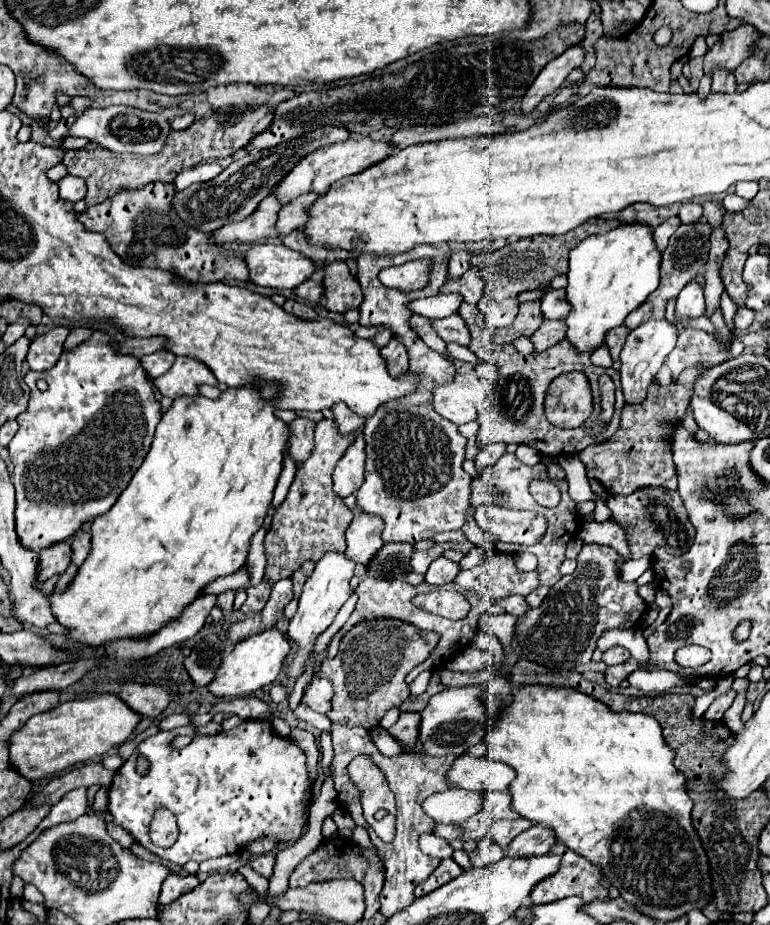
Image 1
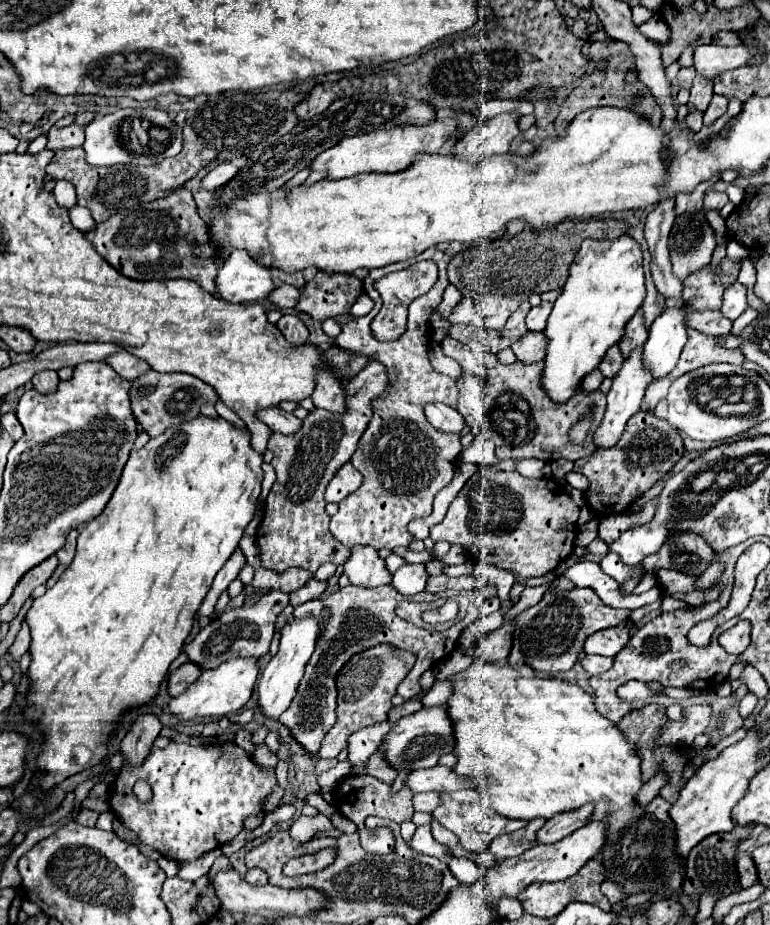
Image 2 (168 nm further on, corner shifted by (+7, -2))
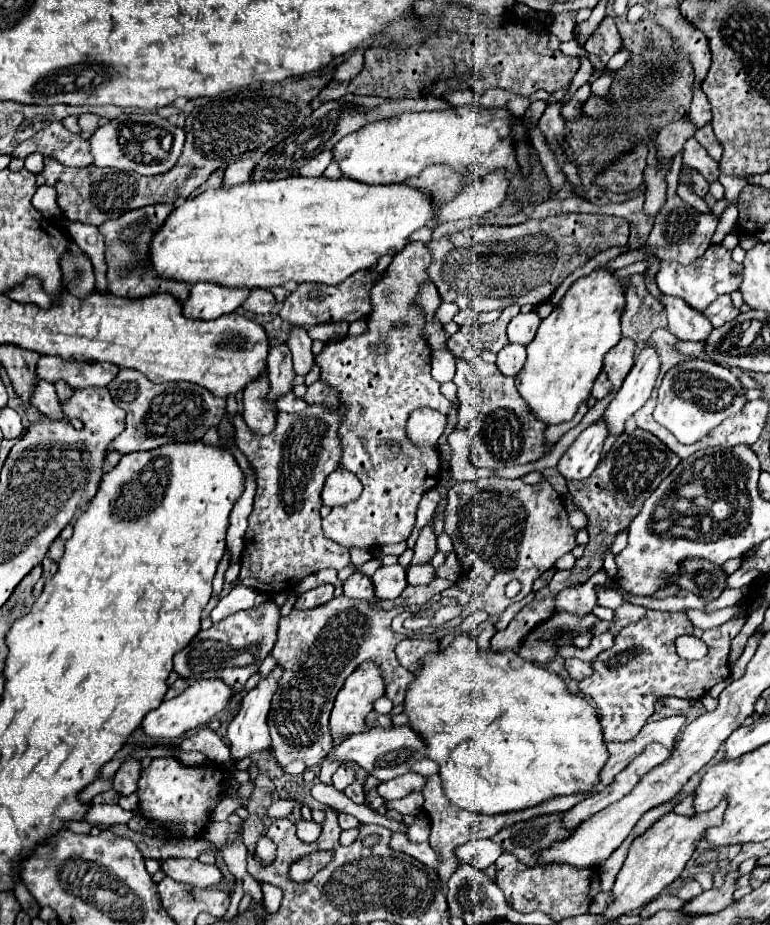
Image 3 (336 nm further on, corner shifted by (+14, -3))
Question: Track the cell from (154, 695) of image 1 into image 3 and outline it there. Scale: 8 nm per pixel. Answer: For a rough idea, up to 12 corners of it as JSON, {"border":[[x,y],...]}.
{"border":[[141,761],[123,763],[113,779],[123,797],[137,791]]}

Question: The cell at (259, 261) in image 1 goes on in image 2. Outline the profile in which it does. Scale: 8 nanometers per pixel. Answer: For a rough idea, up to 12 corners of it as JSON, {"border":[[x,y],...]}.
{"border":[[234,250],[216,276],[228,302],[268,298],[270,266]]}

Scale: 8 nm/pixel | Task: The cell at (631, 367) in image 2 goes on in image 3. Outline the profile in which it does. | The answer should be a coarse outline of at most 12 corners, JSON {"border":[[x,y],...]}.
{"border":[[603,421],[587,427],[563,453],[557,471],[587,479],[607,439]]}

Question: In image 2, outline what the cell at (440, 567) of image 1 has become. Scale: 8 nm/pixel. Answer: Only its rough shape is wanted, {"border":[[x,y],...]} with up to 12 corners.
{"border":[[404,564],[392,586],[410,596],[426,588],[424,564]]}

